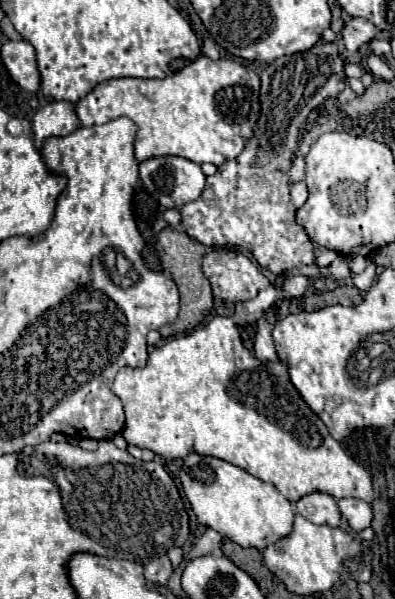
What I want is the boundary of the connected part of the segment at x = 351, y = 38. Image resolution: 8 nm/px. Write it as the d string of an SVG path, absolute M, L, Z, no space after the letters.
M351 18L341 30L343 44L351 52L357 50L361 44L367 44L375 34L377 34L377 28L365 18Z

